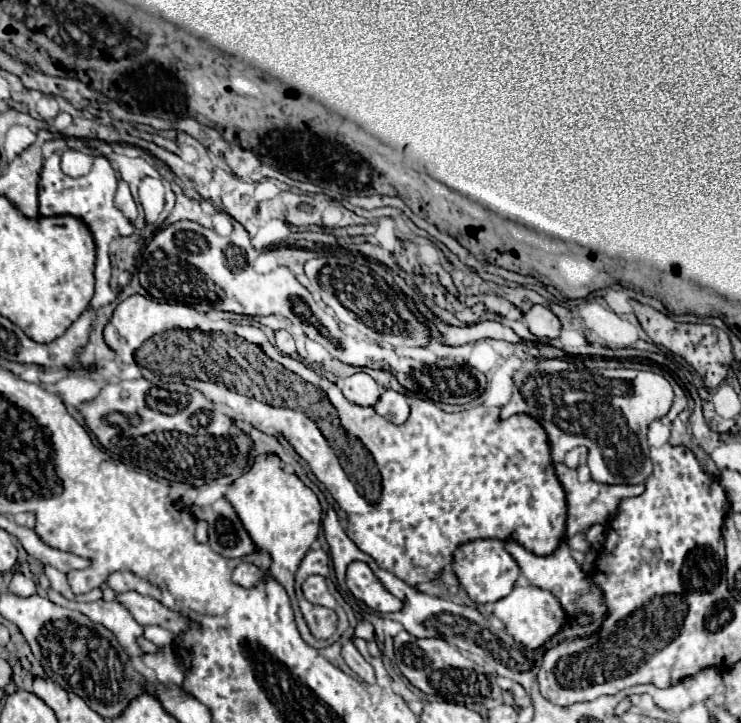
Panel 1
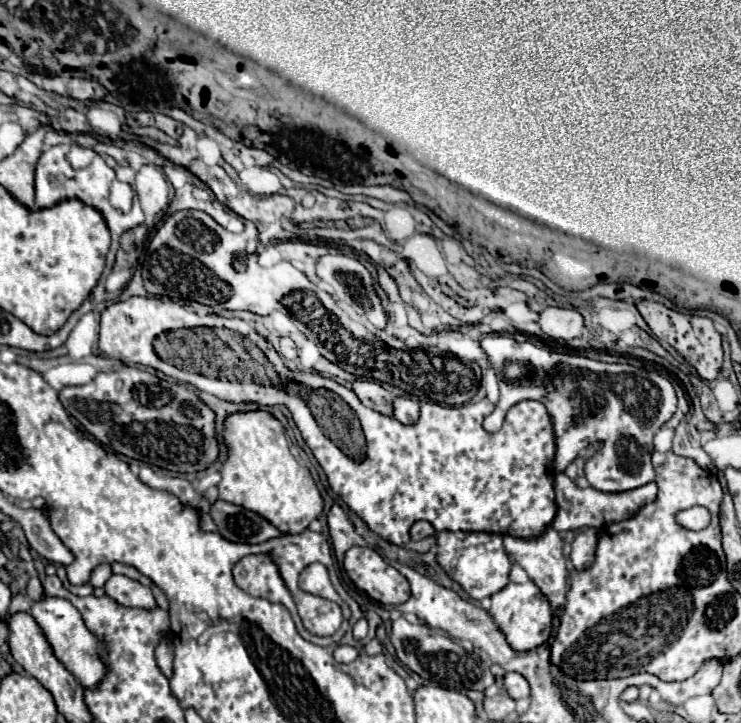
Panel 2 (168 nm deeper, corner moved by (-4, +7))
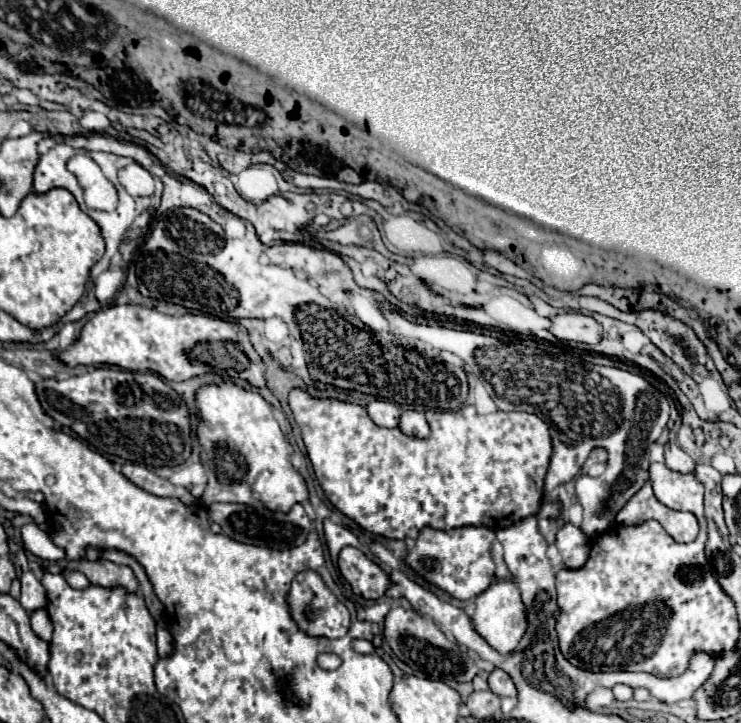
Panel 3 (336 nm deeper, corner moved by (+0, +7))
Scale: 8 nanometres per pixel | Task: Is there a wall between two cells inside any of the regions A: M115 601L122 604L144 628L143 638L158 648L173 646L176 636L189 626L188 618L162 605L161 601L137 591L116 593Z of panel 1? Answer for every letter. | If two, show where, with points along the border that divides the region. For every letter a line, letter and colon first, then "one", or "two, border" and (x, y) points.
A: two, border (144, 628), (147, 625), (162, 626), (167, 628), (175, 637)

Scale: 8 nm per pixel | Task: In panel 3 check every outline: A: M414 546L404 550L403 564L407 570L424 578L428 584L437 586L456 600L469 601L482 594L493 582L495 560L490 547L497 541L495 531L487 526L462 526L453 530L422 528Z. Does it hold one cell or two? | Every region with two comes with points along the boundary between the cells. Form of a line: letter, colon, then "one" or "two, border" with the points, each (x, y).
A: one

